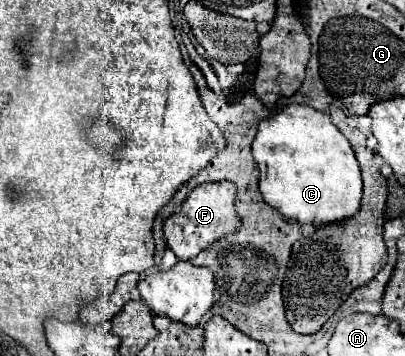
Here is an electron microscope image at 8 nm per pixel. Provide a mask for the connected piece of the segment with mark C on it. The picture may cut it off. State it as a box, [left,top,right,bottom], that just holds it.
[251,103,361,223]

